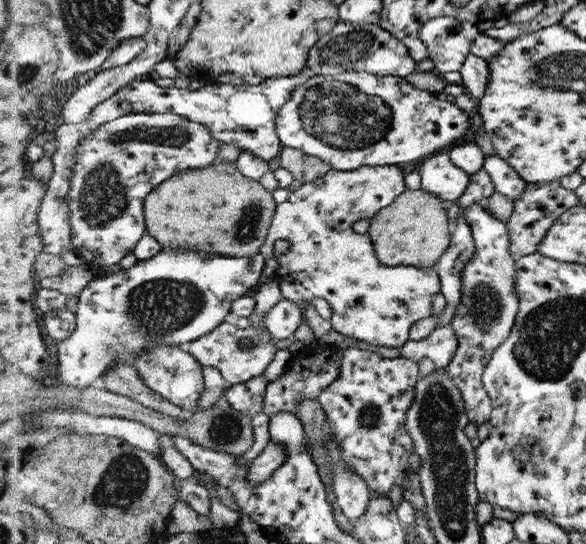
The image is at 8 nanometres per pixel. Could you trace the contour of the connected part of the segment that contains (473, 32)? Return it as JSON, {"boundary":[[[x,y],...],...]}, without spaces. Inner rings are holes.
{"boundary":[[[451,16],[429,20],[420,31],[420,38],[428,47],[435,72],[442,75],[459,71],[481,29],[481,26]]]}

